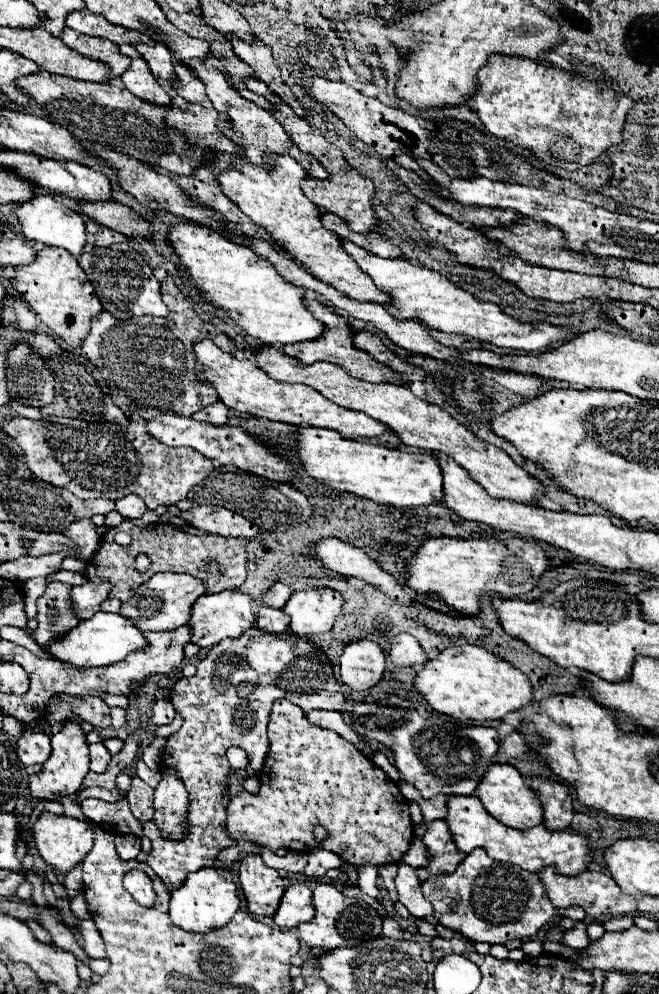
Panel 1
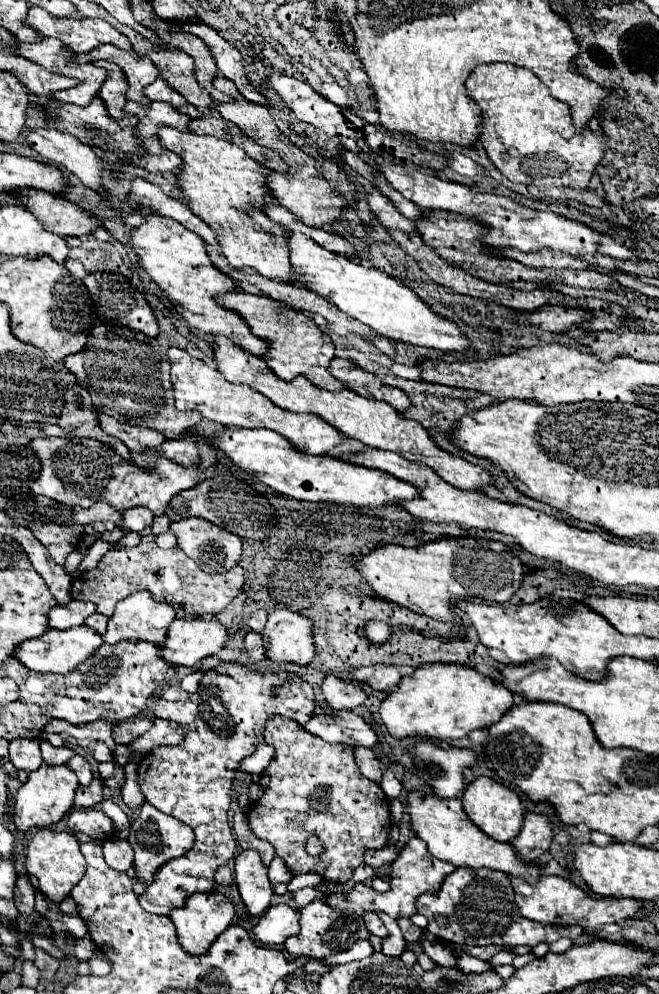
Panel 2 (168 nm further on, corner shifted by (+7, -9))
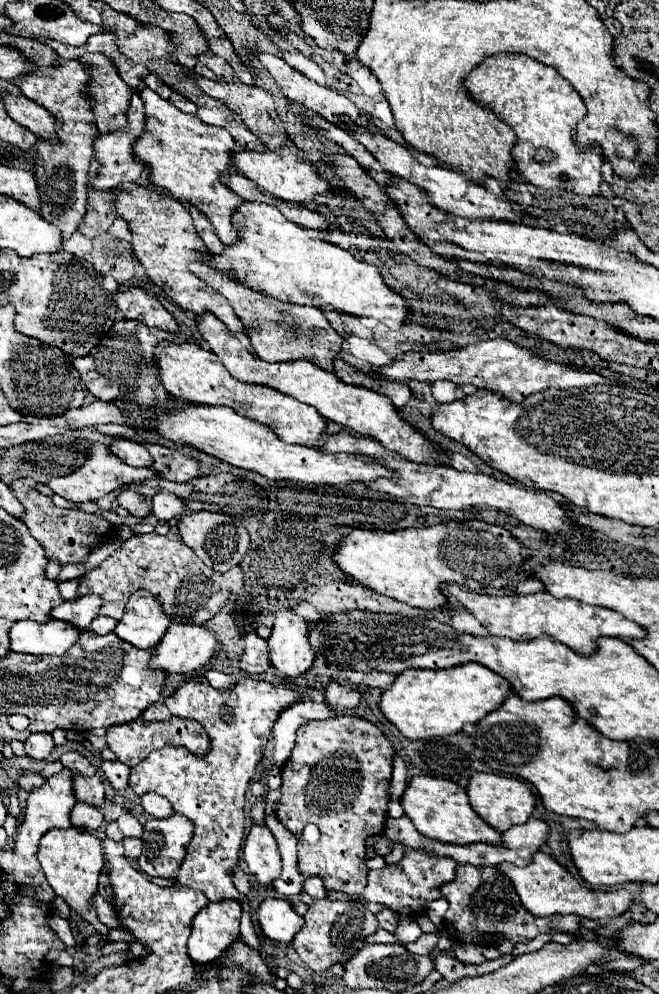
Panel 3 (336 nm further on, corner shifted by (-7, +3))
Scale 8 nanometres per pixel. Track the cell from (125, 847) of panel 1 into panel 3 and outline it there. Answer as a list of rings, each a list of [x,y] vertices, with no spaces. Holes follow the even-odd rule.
[[[124,838],[124,854],[126,854],[126,858],[130,858],[130,860],[136,860],[138,856],[140,856],[140,852],[142,852],[142,840],[140,838]]]

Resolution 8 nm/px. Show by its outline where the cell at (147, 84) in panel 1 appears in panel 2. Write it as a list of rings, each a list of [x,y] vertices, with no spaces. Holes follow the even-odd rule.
[[[96,60],[94,64],[108,70],[108,78],[100,88],[100,98],[108,106],[108,114],[120,122],[120,126],[136,126],[138,118],[130,118],[130,114],[122,114],[122,106],[126,104],[126,74],[122,74],[120,66],[114,66],[106,60]]]

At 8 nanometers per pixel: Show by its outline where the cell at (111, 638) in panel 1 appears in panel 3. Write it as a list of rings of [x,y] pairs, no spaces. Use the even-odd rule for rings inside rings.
[[[20,620],[8,632],[10,650],[36,656],[60,656],[64,654],[80,636],[80,630],[68,622],[48,620],[44,624],[32,620]]]

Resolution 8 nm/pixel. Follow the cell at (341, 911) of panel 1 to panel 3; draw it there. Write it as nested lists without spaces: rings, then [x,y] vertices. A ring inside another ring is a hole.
[[[330,898],[314,900],[304,914],[304,926],[294,936],[292,946],[300,960],[308,964],[316,972],[328,970],[332,964],[344,964],[352,958],[362,946],[364,940],[378,930],[378,920],[372,912],[368,912],[360,902],[336,902]]]

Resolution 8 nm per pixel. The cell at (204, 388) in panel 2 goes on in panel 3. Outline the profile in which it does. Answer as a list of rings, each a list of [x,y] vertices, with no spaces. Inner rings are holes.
[[[160,342],[154,348],[154,358],[160,370],[160,380],[168,394],[194,404],[212,404],[212,406],[230,406],[238,414],[248,416],[268,428],[286,444],[302,444],[302,446],[316,446],[320,438],[326,434],[326,420],[320,414],[294,398],[288,398],[268,386],[252,386],[244,384],[230,376],[224,368],[220,358],[214,352],[200,348],[198,344],[174,344],[174,342]]]

